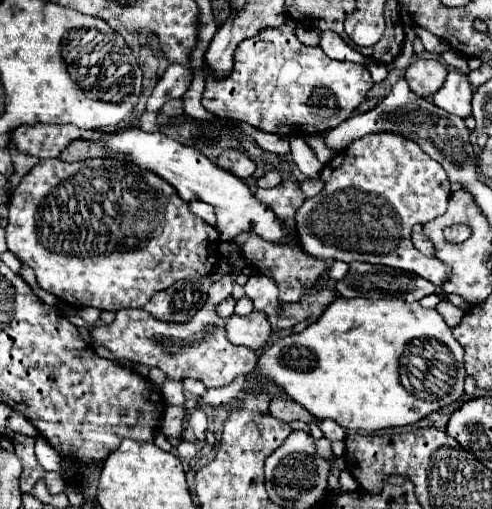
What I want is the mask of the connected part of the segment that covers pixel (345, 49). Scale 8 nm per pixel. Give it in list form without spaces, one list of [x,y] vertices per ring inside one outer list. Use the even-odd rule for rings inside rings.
[[[318,30],[318,36],[320,36],[320,46],[322,46],[322,50],[324,50],[330,58],[334,58],[334,60],[350,60],[350,62],[358,62],[358,64],[364,64],[364,66],[366,66],[366,58],[364,58],[360,52],[352,50],[352,48],[340,38],[340,34],[336,34],[336,32],[332,32],[332,30],[324,30],[324,32]]]

